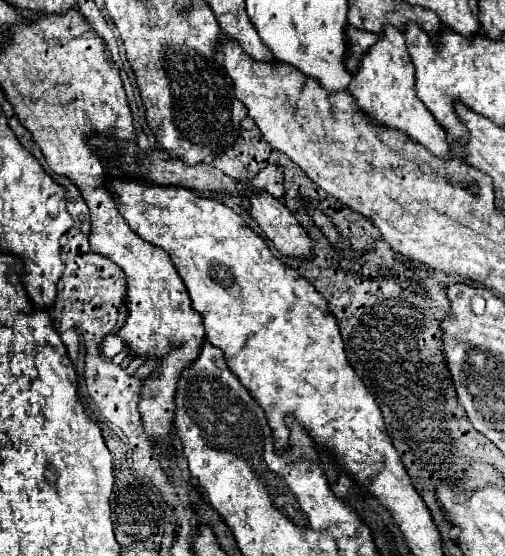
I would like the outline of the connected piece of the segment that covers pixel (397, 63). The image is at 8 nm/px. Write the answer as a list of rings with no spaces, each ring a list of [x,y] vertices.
[[[384,25],[384,35],[378,39],[378,43],[374,43],[366,51],[364,59],[360,59],[358,71],[354,73],[354,77],[348,85],[348,91],[356,97],[358,105],[362,107],[362,111],[368,117],[372,117],[388,127],[396,127],[396,129],[408,133],[414,141],[424,145],[432,155],[436,155],[444,161],[450,159],[446,131],[440,127],[440,123],[432,117],[428,107],[416,95],[414,65],[410,61],[404,33],[400,29],[396,29],[392,25]]]

